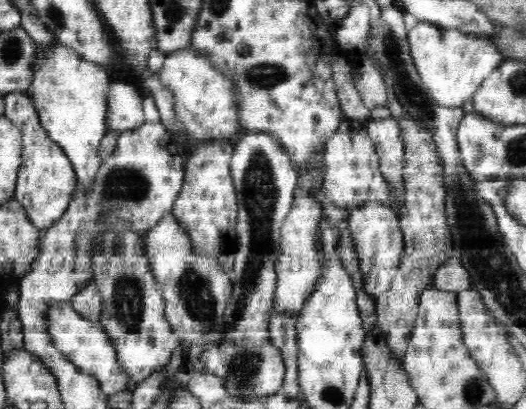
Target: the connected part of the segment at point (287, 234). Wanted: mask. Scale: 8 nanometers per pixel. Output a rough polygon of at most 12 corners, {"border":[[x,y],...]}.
{"border":[[295,197],[280,233],[272,315],[295,318],[321,262],[322,203]]}

